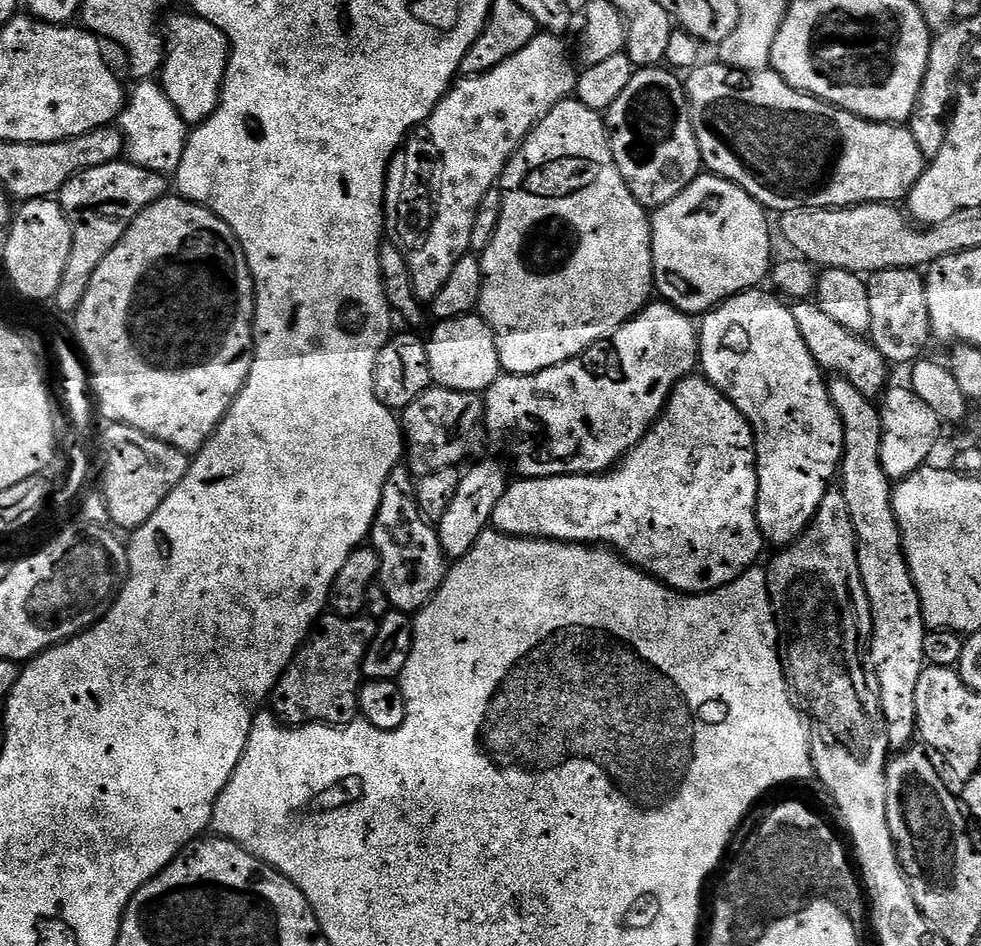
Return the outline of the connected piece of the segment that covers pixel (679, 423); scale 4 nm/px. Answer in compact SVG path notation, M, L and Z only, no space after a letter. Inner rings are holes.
M693 374L685 376L683 380L679 380L673 386L672 393L668 396L668 402L664 405L663 412L660 413L660 419L653 424L652 429L638 442L638 446L632 449L619 464L615 465L611 470L598 476L551 476L550 478L538 478L537 480L526 480L516 478L509 483L506 494L502 494L498 506L494 506L494 514L492 515L491 527L498 532L504 532L508 536L527 536L529 538L539 538L542 540L561 540L563 544L587 544L589 546L607 546L611 551L621 555L633 568L640 569L641 572L646 572L662 584L675 590L675 592L686 592L689 594L699 594L702 592L714 592L718 588L725 588L730 582L734 582L738 577L743 576L746 569L753 567L757 563L756 560L760 556L760 551L766 548L766 541L760 535L760 527L758 526L758 518L756 517L756 499L758 498L758 474L756 473L756 433L752 431L751 424L747 418L737 410L734 402L730 402L730 398L726 398L716 389L712 383L704 379L703 375Z

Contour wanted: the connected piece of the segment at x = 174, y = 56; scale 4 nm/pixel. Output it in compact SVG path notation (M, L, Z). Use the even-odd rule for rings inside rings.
M183 11L163 17L162 32L168 45L164 63L158 73L158 83L164 89L166 98L174 102L174 110L178 110L184 123L195 126L210 118L218 106L230 45L224 31L218 26L206 22L191 11Z

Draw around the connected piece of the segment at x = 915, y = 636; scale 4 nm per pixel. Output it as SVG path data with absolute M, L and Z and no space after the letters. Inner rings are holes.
M832 378L828 380L828 393L832 399L832 405L838 410L838 414L844 423L844 459L840 461L838 469L838 480L842 485L842 491L846 498L846 506L850 509L850 518L854 522L854 530L856 531L856 549L858 550L858 570L862 574L862 582L864 589L868 595L868 601L872 607L872 643L870 645L870 663L876 672L876 681L880 687L880 701L882 702L882 710L884 711L884 721L886 722L886 734L888 735L888 747L892 750L903 750L917 739L916 715L918 714L918 678L922 674L922 670L926 667L924 663L924 651L922 650L922 642L926 625L924 623L924 615L922 614L922 606L920 605L920 595L916 589L916 583L912 581L912 571L908 569L908 559L904 557L904 545L902 543L902 533L900 531L900 523L896 521L896 515L892 509L892 490L893 481L889 480L886 470L882 466L882 438L884 437L884 422L882 412L879 407L871 399L865 397L857 387L852 386L850 382L841 378Z

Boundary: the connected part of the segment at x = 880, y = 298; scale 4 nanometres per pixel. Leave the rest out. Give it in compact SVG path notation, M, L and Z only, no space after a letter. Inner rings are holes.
M887 268L871 273L867 277L868 293L870 294L870 330L867 335L871 344L884 356L889 365L905 364L911 366L925 355L928 343L933 343L932 327L930 326L930 306L926 306L926 286L924 276L914 268Z

